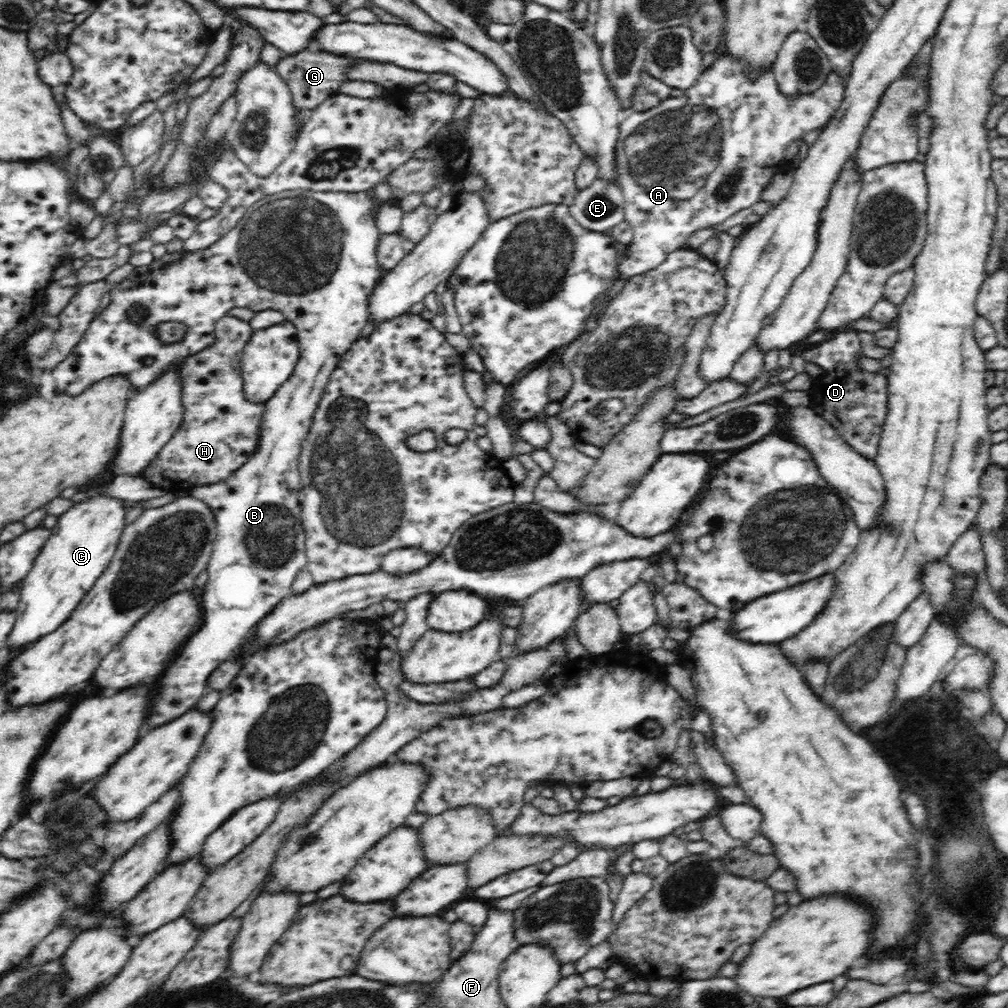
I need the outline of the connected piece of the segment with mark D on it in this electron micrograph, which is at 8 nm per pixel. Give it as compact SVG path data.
M840 329L833 338L813 345L801 356L806 362L812 362L823 370L820 377L812 378L811 389L808 390L811 409L837 428L842 438L856 452L869 459L876 458L882 426L888 412L888 379L879 372L868 372L858 367L858 360L863 356L858 332Z

